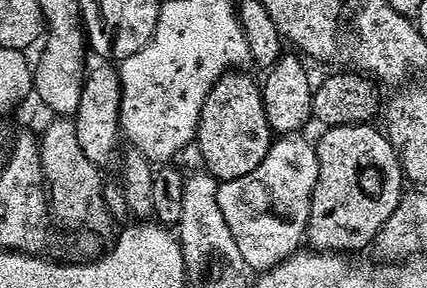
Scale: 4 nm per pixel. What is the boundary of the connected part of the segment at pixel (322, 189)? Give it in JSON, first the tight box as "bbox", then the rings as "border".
{"bbox":[305,122,405,253],"border":[[[371,122],[333,124],[324,127],[319,141],[314,141],[319,169],[316,184],[312,188],[305,240],[316,252],[362,253],[359,251],[374,241],[381,226],[385,226],[389,214],[397,210],[397,202],[405,191],[403,168],[399,165],[399,155],[395,153],[395,147],[387,141],[386,135],[380,129],[378,132],[373,125]]]}

